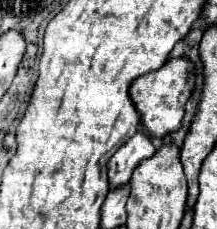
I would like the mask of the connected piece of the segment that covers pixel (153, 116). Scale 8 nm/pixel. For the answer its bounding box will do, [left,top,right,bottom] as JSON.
[130,57,196,137]

